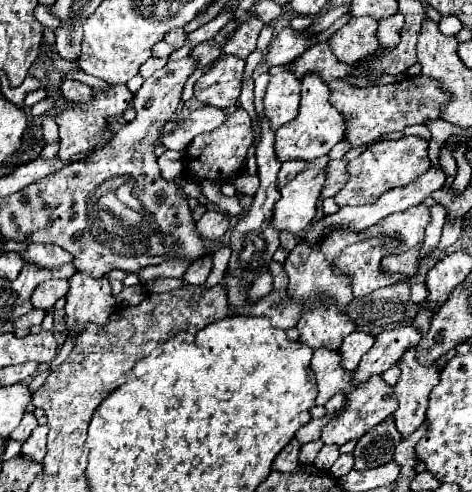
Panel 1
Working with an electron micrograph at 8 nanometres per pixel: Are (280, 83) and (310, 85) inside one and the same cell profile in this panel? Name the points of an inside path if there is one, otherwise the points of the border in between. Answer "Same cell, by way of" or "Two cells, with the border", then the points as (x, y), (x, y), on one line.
Two cells, with the border (276, 131), (283, 124), (292, 121), (292, 119), (296, 117), (296, 115), (298, 114), (301, 91), (299, 79)

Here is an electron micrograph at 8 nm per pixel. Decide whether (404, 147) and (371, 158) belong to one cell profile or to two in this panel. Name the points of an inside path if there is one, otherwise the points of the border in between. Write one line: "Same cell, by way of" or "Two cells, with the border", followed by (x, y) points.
Same cell, by way of (375, 168)

